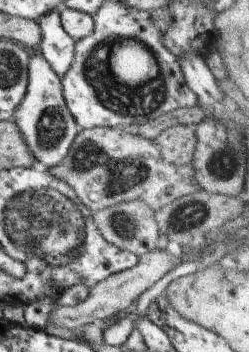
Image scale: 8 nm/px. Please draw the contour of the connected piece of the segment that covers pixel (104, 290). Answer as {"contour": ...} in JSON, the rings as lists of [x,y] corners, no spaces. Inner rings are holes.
{"contour":[[[158,248],[150,250],[139,257],[138,263],[133,268],[108,276],[96,284],[83,302],[76,305],[57,306],[50,312],[49,319],[61,328],[81,328],[91,323],[107,324],[131,310],[145,290],[161,280],[167,272],[171,272],[177,264],[185,261],[187,260],[182,260],[182,255],[176,256]]]}

